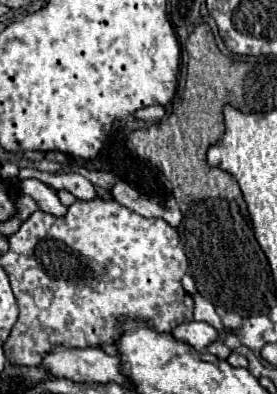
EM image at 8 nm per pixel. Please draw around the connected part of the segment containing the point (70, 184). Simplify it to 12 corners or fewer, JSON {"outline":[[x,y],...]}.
{"outline":[[22,168],[18,178],[38,178],[78,200],[96,198],[96,186],[80,174],[48,174]]}

